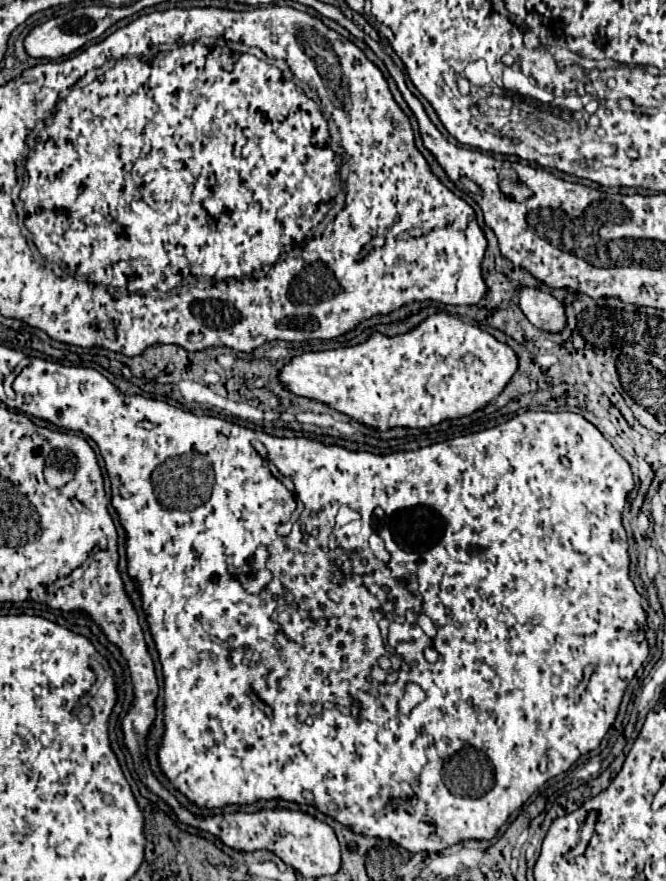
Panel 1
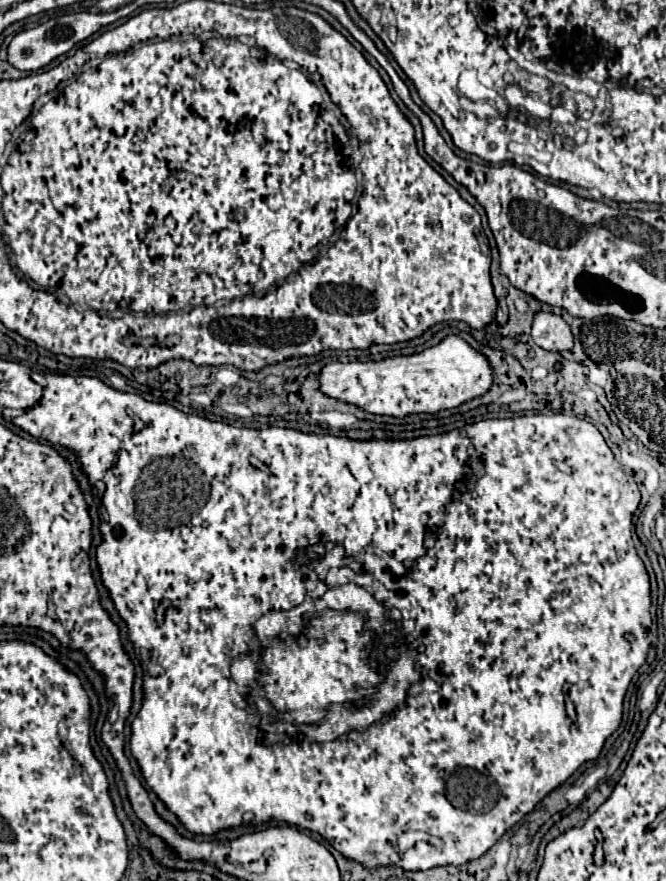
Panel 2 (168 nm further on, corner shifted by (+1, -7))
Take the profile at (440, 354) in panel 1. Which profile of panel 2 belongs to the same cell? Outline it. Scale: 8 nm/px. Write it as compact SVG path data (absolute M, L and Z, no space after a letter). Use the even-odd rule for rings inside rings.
M447 336L437 346L413 356L393 356L381 362L331 362L319 374L321 390L337 400L361 406L371 414L407 416L411 412L435 414L483 396L493 374L487 358L459 336Z

